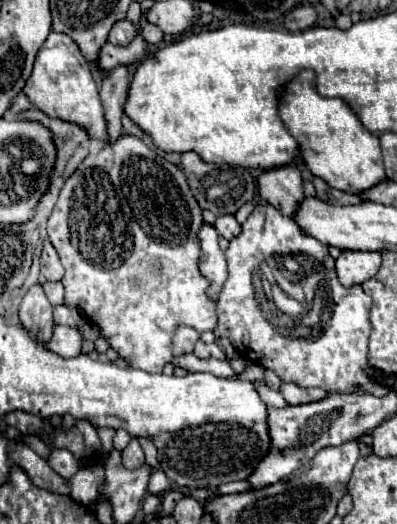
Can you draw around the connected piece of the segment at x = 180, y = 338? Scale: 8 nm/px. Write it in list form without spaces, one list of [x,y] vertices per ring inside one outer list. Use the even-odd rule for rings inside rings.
[[[181,326],[173,338],[173,356],[181,356],[181,354],[189,354],[195,348],[195,342],[199,340],[199,332],[189,328],[189,326]]]

